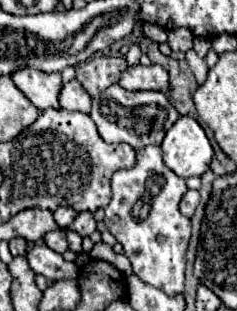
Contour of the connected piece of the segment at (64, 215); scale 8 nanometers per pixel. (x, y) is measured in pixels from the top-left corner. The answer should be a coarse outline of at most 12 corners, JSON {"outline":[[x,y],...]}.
{"outline":[[60,206],[54,212],[58,226],[68,228],[76,218],[76,210]]}

